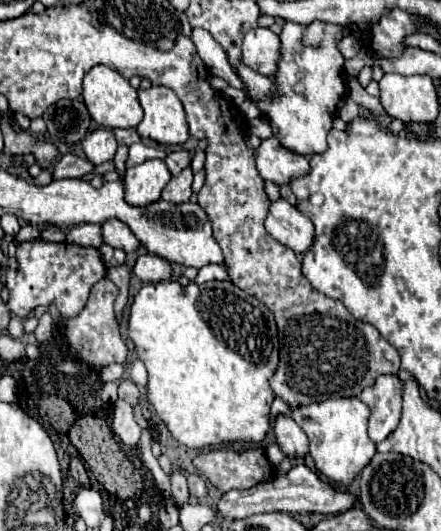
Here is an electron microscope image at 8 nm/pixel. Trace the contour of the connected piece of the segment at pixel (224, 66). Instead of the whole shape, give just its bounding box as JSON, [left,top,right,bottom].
[192,28,244,90]

